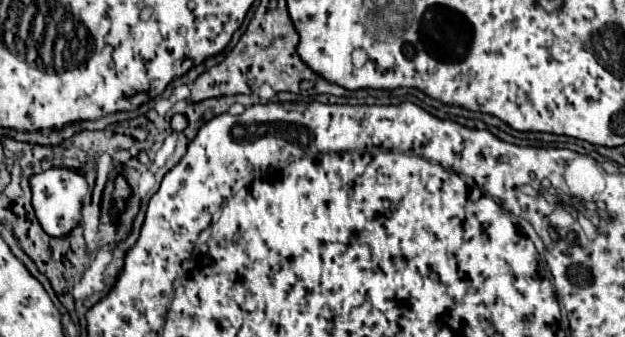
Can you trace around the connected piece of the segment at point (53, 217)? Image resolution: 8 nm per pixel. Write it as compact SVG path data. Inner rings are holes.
M45 170L31 178L33 186L33 208L37 210L37 218L49 236L67 234L79 220L83 198L87 196L87 180L79 176L75 170Z

